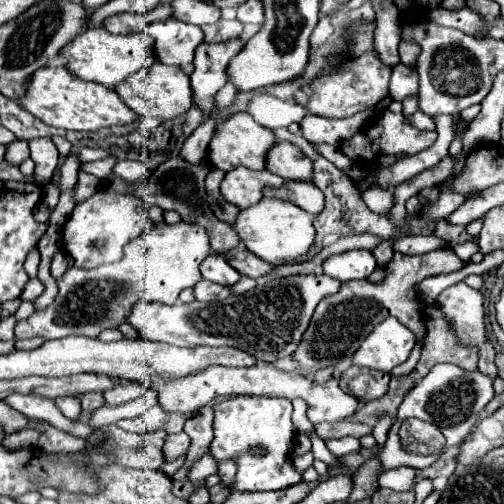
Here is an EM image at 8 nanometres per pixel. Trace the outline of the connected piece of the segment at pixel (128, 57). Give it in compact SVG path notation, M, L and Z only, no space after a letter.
M94 28L94 30L82 32L70 44L66 44L60 50L60 54L68 60L66 68L74 72L78 78L86 82L98 82L108 88L114 88L118 82L126 80L134 72L150 68L156 62L156 54L152 48L152 36L148 36L146 32L114 36L106 28Z

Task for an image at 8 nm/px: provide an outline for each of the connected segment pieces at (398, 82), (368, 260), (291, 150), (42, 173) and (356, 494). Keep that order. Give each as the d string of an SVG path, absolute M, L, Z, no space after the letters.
M398 64L392 68L390 94L394 100L402 100L410 94L418 94L418 74L414 68Z
M350 250L342 252L336 256L330 256L324 264L322 270L324 274L338 278L340 282L346 280L366 280L370 272L374 272L376 260L370 250Z
M278 142L268 152L266 168L282 176L284 180L310 180L312 178L312 160L300 152L300 148L290 142Z
M32 138L30 142L30 158L34 160L34 182L38 186L46 186L52 180L52 174L58 166L58 150L50 138Z
M368 458L368 461L352 477L353 489L347 503L354 503L371 497L378 488L380 469L381 466L378 458Z

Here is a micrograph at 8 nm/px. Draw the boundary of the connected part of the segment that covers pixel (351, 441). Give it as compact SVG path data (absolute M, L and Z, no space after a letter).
M332 438L332 440L324 440L324 442L326 442L328 450L330 450L334 456L338 456L338 458L360 450L360 442L358 442L356 438L340 438L340 440L334 440L334 438Z

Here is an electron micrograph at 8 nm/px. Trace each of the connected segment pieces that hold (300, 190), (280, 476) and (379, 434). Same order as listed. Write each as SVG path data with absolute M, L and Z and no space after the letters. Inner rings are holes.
M286 182L288 200L310 214L320 214L324 210L324 194L312 182Z
M236 396L214 404L214 440L210 454L220 460L236 460L238 472L234 488L240 492L254 490L280 490L298 484L302 476L294 470L290 448L296 436L292 426L292 402L286 398L258 398L258 396ZM252 448L262 448L262 456L254 456Z
M382 416L376 420L376 426L374 426L374 438L376 438L376 446L382 446L386 442L386 436L388 436L388 428L392 426L392 420L388 416Z

